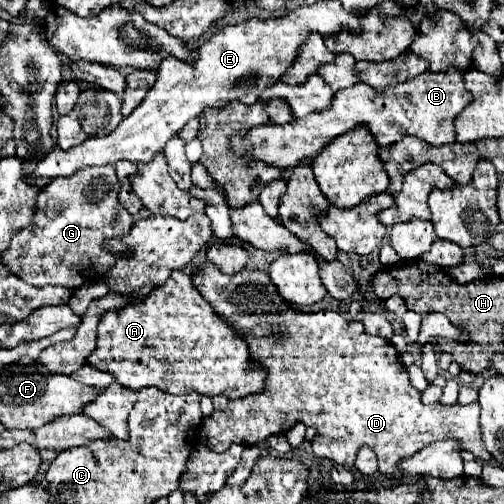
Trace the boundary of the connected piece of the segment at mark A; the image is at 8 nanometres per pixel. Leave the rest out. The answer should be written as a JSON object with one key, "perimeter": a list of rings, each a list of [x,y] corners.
{"perimeter":[[[172,272],[170,280],[154,288],[146,300],[130,304],[130,308],[122,308],[120,312],[106,312],[98,324],[98,348],[90,356],[90,366],[110,372],[116,382],[130,390],[156,386],[170,394],[198,392],[200,396],[226,396],[234,400],[260,394],[266,388],[266,370],[252,360],[248,342],[226,320],[218,318],[186,272]]]}

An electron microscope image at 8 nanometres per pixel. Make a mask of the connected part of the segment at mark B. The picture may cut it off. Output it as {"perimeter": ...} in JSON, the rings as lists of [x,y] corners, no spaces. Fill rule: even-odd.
{"perimeter":[[[450,66],[446,72],[424,72],[404,84],[396,84],[384,90],[374,90],[368,84],[356,84],[340,90],[334,96],[334,108],[330,112],[316,112],[304,118],[296,118],[284,126],[254,128],[250,136],[236,136],[234,150],[250,152],[258,160],[290,168],[306,156],[314,156],[322,150],[322,140],[334,140],[356,126],[366,126],[380,146],[390,146],[402,136],[416,136],[432,146],[444,146],[456,142],[454,118],[472,102],[470,92],[464,88],[464,70]]]}

